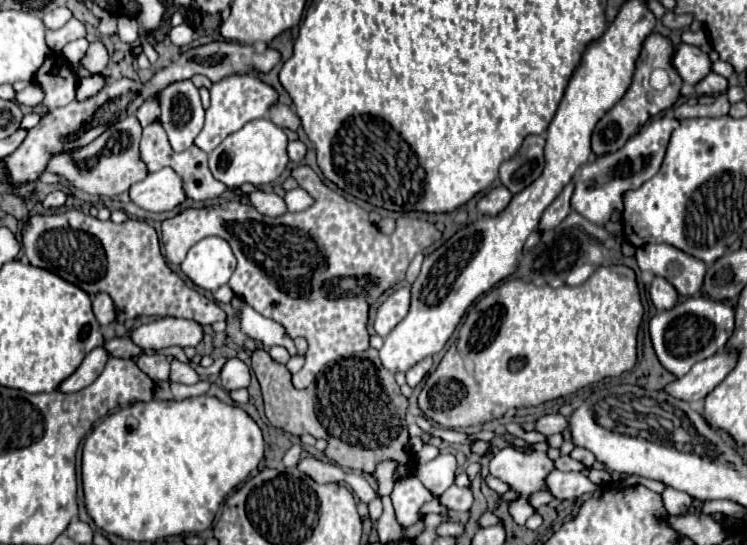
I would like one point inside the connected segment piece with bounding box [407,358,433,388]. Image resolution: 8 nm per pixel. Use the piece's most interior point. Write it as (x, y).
(417, 373)

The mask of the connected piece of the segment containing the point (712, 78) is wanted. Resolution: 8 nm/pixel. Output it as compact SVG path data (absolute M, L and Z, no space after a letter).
M711 72L705 80L701 80L695 86L697 94L711 94L711 96L717 96L717 94L725 92L727 88L729 88L729 80L723 78L723 76L719 76L719 74L715 74L715 72Z

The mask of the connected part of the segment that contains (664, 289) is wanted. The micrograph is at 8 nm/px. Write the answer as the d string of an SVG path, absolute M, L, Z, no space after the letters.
M655 278L653 284L651 284L649 294L651 294L651 300L653 300L657 310L673 308L673 304L677 304L677 300L679 300L677 290L665 278Z

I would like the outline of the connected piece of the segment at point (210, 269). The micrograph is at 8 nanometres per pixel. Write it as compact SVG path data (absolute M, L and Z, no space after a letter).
M209 236L189 248L181 270L195 286L215 292L219 286L229 282L235 264L237 260L229 244L217 236Z

